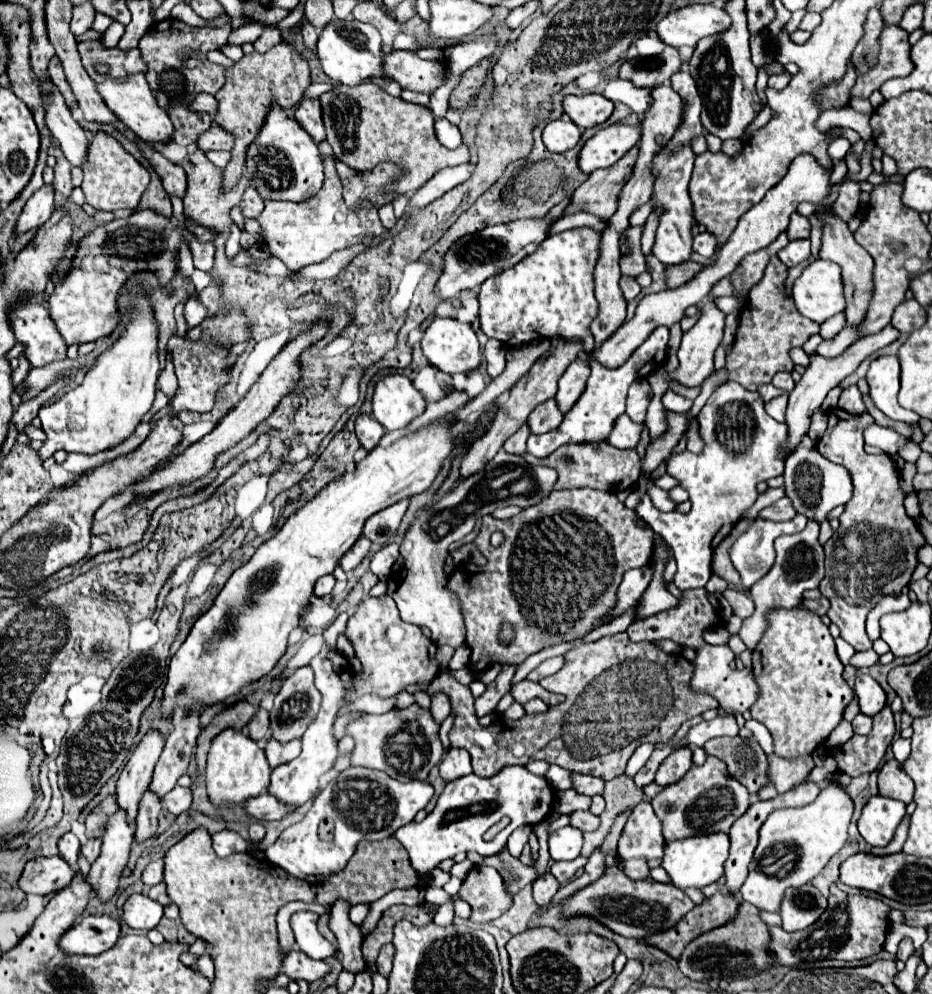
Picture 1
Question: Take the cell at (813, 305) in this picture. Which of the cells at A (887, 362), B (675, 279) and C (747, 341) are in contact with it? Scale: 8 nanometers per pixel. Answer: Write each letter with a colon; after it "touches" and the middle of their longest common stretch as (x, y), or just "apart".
A: apart
B: apart
C: touches (801, 313)

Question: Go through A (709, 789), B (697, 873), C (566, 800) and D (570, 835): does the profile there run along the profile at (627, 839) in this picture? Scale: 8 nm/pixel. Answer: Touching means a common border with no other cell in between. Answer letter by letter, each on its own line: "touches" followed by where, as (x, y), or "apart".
A: touches (659, 820)
B: touches (662, 850)
C: apart
D: apart

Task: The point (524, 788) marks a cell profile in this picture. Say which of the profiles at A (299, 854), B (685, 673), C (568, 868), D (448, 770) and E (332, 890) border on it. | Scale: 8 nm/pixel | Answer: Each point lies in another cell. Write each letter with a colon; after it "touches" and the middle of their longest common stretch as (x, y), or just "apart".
A: touches (402, 826)
B: touches (498, 772)
C: apart
D: touches (459, 777)
E: touches (408, 856)

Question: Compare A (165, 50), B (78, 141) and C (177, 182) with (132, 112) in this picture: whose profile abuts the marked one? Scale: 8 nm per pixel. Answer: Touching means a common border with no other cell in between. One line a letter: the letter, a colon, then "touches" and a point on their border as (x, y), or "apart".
A: touches (159, 105)
B: apart
C: touches (145, 141)

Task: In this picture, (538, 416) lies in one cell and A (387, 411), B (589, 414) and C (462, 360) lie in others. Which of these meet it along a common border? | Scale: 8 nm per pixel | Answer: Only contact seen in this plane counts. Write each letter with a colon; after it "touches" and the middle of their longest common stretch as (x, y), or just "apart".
A: apart
B: touches (549, 431)
C: apart

